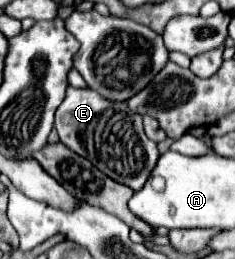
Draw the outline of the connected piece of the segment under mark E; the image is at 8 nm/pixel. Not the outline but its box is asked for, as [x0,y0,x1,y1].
[55,86,159,190]

